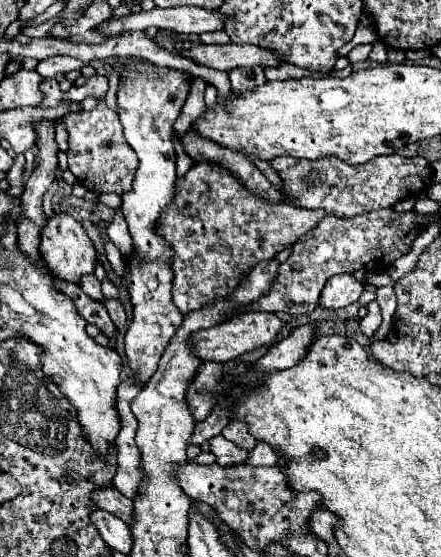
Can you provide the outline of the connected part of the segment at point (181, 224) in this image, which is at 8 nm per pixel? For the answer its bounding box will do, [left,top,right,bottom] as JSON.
[156,162,322,314]

